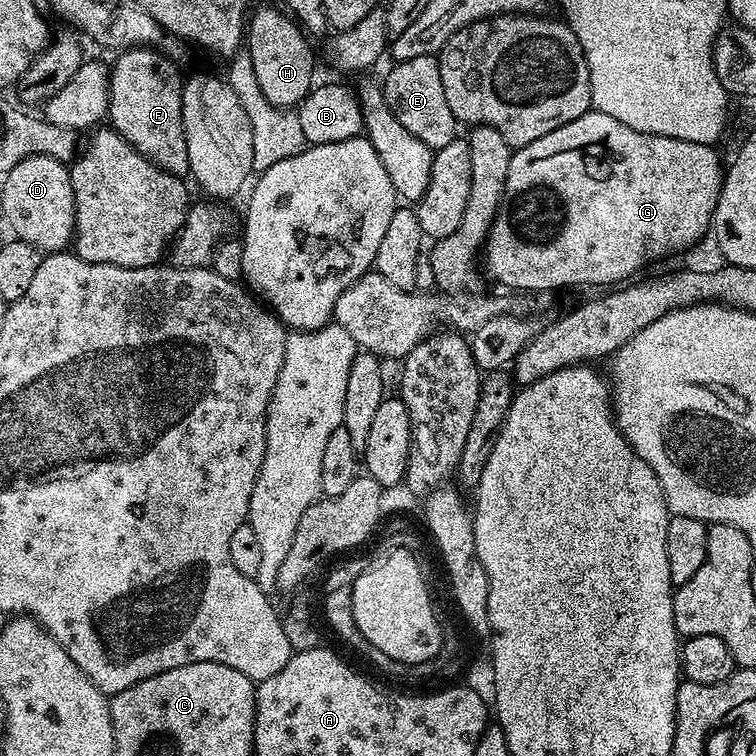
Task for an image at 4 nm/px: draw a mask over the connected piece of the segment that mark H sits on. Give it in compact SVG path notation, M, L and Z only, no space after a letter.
M283 7L260 8L251 13L246 24L246 51L253 62L259 89L267 102L280 109L295 109L314 87L312 71L316 60L312 57L313 41Z

